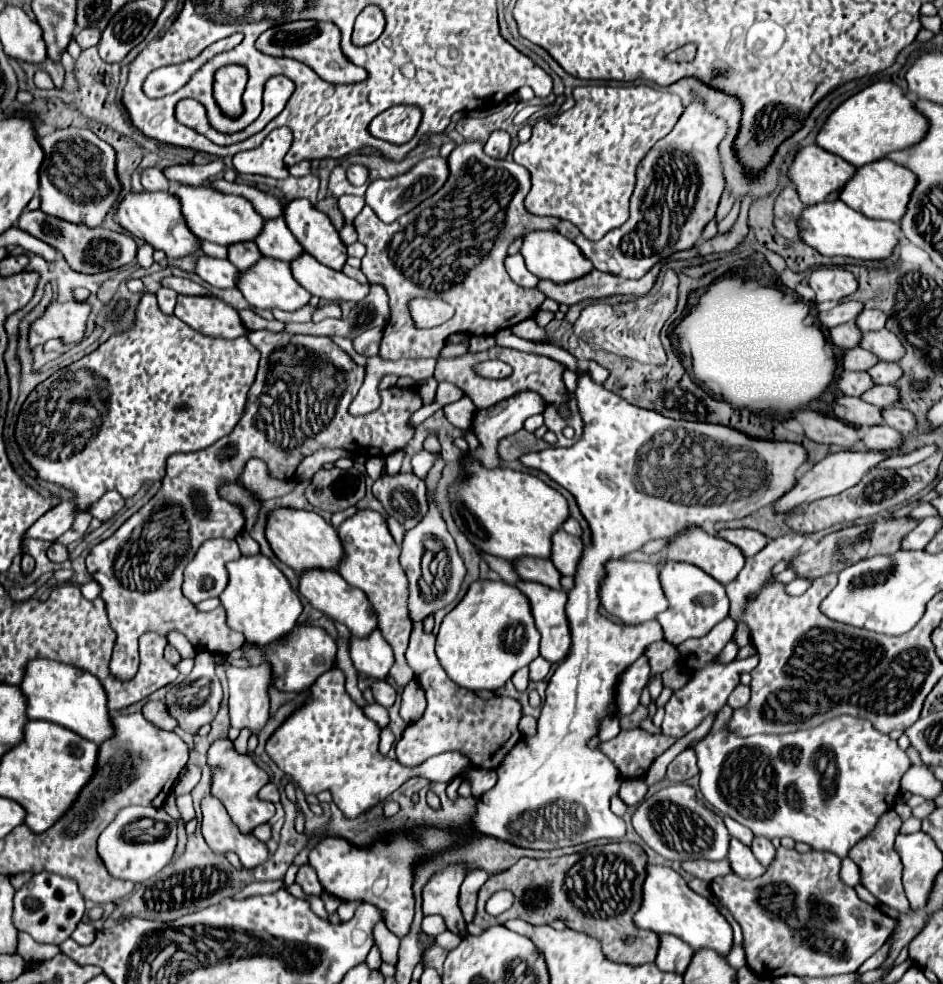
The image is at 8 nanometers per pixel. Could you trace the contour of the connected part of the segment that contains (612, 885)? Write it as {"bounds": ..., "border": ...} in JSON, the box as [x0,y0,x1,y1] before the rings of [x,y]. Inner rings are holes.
{"bounds":[471,842,659,964],"border":[[[611,842],[605,846],[589,848],[581,854],[561,856],[561,858],[521,858],[509,870],[491,876],[477,900],[477,914],[471,922],[471,934],[481,934],[489,926],[505,924],[511,918],[521,918],[529,924],[551,924],[553,920],[563,920],[567,928],[589,934],[597,938],[603,946],[603,954],[621,964],[651,964],[655,962],[659,938],[651,930],[639,930],[633,924],[633,914],[641,904],[641,886],[645,880],[647,854],[641,846],[633,842]],[[571,860],[577,860],[571,866]],[[497,890],[509,890],[515,896],[513,906],[499,914],[491,916],[485,910],[487,900]]]}

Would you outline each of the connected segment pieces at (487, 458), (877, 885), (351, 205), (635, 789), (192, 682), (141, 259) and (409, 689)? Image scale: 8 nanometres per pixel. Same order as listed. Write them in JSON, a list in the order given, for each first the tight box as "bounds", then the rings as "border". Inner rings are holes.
[{"bounds":[471,392,547,468],"border":[[[521,392],[517,396],[511,396],[491,408],[485,408],[485,410],[479,410],[475,414],[475,420],[473,420],[473,432],[477,434],[479,442],[481,442],[481,448],[479,450],[473,450],[471,454],[485,466],[485,468],[495,468],[499,466],[499,456],[497,456],[497,442],[517,430],[523,428],[523,422],[529,418],[529,416],[535,416],[535,414],[543,414],[547,408],[545,400],[541,400],[541,396],[537,396],[535,392]]]},{"bounds":[849,808,909,914],"border":[[[891,808],[889,812],[885,812],[885,816],[881,816],[881,820],[877,822],[877,828],[873,828],[873,832],[859,840],[855,844],[853,850],[849,850],[849,858],[861,868],[861,880],[863,886],[883,904],[883,906],[891,906],[897,908],[901,914],[905,914],[909,910],[909,900],[905,896],[903,884],[901,884],[901,862],[897,862],[897,852],[893,848],[895,836],[899,834],[901,828],[901,818],[897,816],[897,812]]]},{"bounds":[339,196,365,222],"border":[[[341,196],[339,198],[339,208],[345,216],[345,222],[353,222],[353,218],[361,212],[363,206],[365,206],[365,200],[359,196]]]},{"bounds":[619,780,647,806],"border":[[[625,780],[619,788],[619,798],[627,806],[633,806],[645,798],[645,792],[647,792],[647,784],[643,780]]]},{"bounds":[165,652,223,734],"border":[[[199,652],[195,656],[195,660],[197,660],[197,666],[191,672],[191,676],[187,676],[183,684],[173,686],[165,696],[165,704],[169,708],[169,714],[177,720],[179,728],[189,732],[189,734],[195,734],[203,724],[209,724],[215,718],[219,704],[221,704],[221,698],[223,698],[219,678],[215,676],[215,664],[209,662],[209,660],[213,660],[213,654]]]},{"bounds":[137,244,153,268],"border":[[[143,244],[139,246],[139,252],[137,252],[137,264],[141,268],[149,268],[153,264],[153,248],[149,244]]]},{"bounds":[401,680,427,722],"border":[[[411,680],[405,688],[403,688],[403,694],[401,694],[401,718],[405,722],[417,722],[423,712],[427,708],[427,700],[425,700],[425,692],[423,688],[419,686],[417,680]]]}]

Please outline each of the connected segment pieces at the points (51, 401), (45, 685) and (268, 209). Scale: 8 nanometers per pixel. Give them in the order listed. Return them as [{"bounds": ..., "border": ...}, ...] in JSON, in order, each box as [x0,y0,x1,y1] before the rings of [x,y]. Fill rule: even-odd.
[{"bounds":[15,292,259,508],"border":[[[145,292],[137,310],[135,310],[135,324],[119,334],[113,334],[107,342],[103,342],[95,352],[87,354],[85,358],[81,358],[79,362],[71,364],[69,368],[63,368],[59,372],[55,372],[49,380],[41,382],[25,400],[25,412],[21,414],[21,420],[15,428],[15,440],[21,446],[21,452],[25,454],[27,462],[37,470],[39,478],[55,482],[67,490],[75,492],[75,504],[79,508],[89,508],[95,500],[99,500],[105,492],[109,490],[117,490],[123,498],[131,498],[147,480],[163,480],[165,476],[165,462],[171,454],[175,452],[197,452],[203,450],[211,444],[215,444],[219,438],[227,436],[235,424],[239,422],[243,408],[245,408],[245,400],[247,400],[247,392],[255,380],[257,374],[257,364],[259,364],[259,352],[257,348],[245,338],[235,338],[235,340],[225,340],[225,338],[211,338],[205,334],[195,332],[193,328],[189,328],[185,322],[181,322],[177,316],[167,316],[159,310],[157,306],[157,298],[151,292]]]},{"bounds":[19,658,113,744],"border":[[[35,658],[25,666],[19,688],[27,698],[27,716],[31,720],[47,720],[65,726],[95,744],[113,736],[111,718],[107,714],[107,694],[93,674],[49,658]]]},{"bounds":[209,180,283,220],"border":[[[215,180],[209,182],[213,188],[217,188],[219,192],[227,192],[227,194],[237,194],[237,196],[245,196],[245,200],[249,200],[253,204],[253,208],[257,208],[257,212],[261,212],[261,216],[265,220],[269,218],[277,218],[283,214],[283,206],[277,200],[277,196],[261,192],[255,186],[249,184],[237,184],[237,182],[225,182],[225,180]]]}]

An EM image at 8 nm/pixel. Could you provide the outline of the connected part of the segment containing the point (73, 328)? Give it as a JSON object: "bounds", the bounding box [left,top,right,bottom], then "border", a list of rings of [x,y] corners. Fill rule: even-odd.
{"bounds":[31,302,91,344],"border":[[[51,302],[45,316],[37,320],[31,328],[31,344],[45,344],[51,338],[61,338],[65,342],[75,342],[81,338],[91,305],[88,303]]]}

